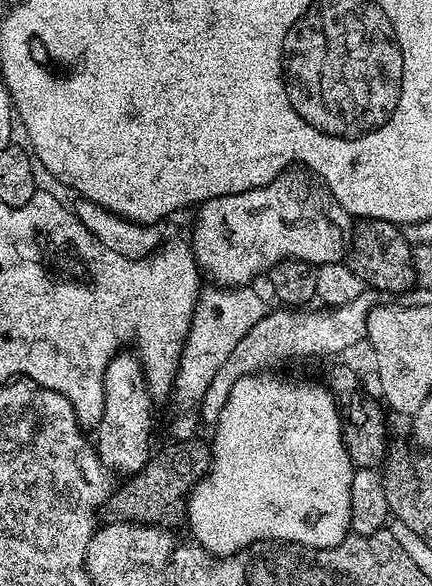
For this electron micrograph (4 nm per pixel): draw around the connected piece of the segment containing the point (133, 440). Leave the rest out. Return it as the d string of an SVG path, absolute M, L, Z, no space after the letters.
M120 354L112 358L103 375L103 413L93 436L95 451L99 453L101 462L112 473L127 472L134 474L140 472L147 465L153 455L151 448L151 403L153 397L147 390L147 377L143 375L143 366L139 363L138 355Z

